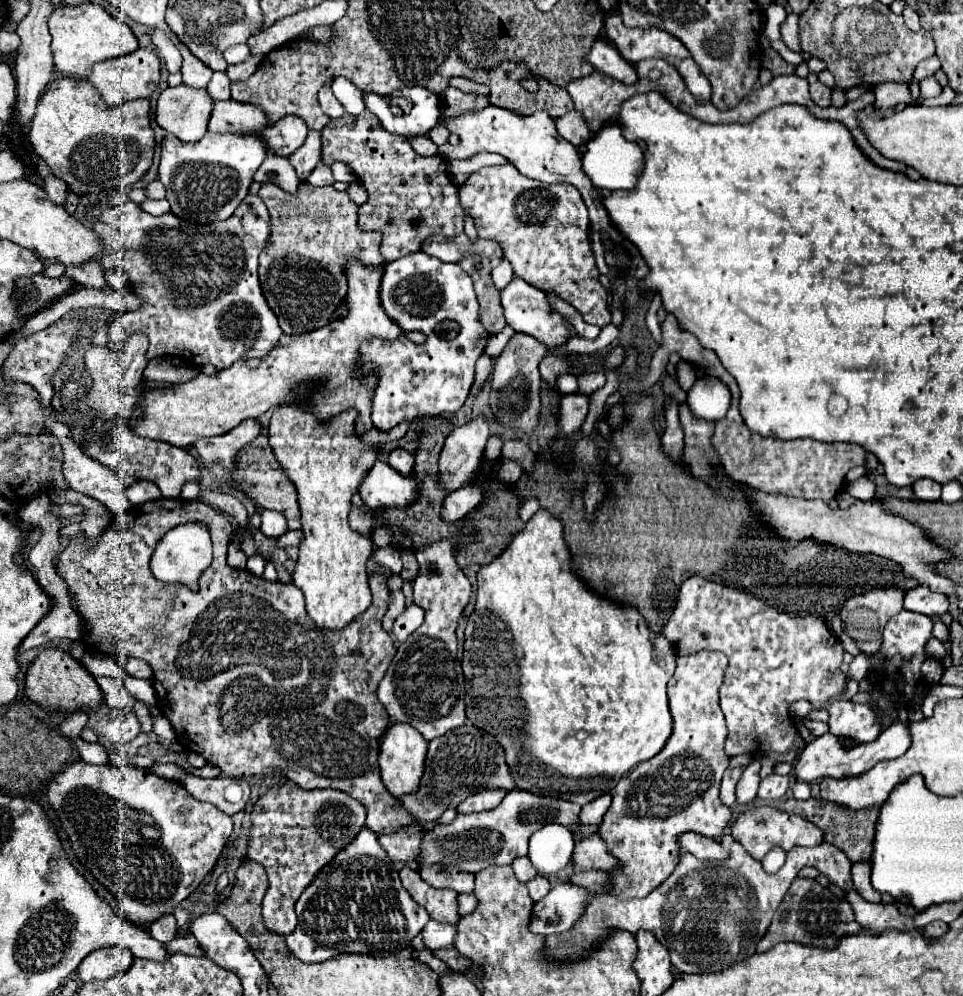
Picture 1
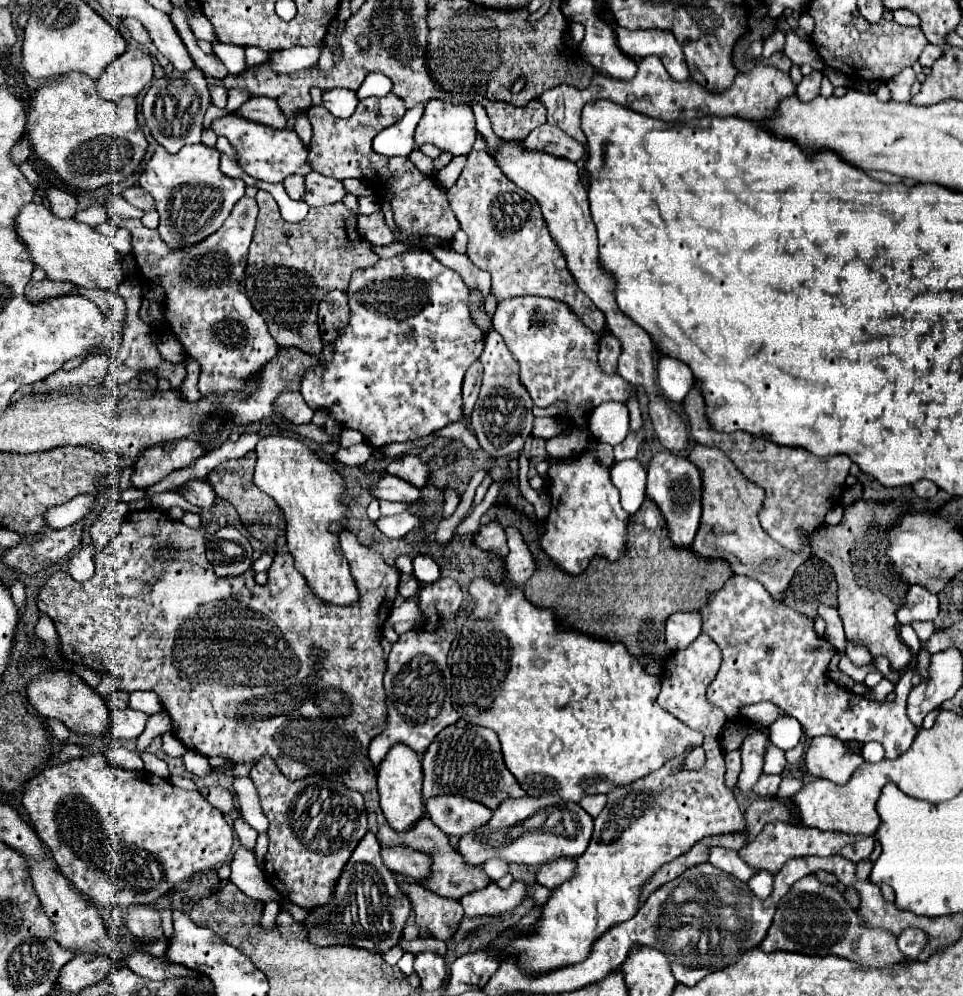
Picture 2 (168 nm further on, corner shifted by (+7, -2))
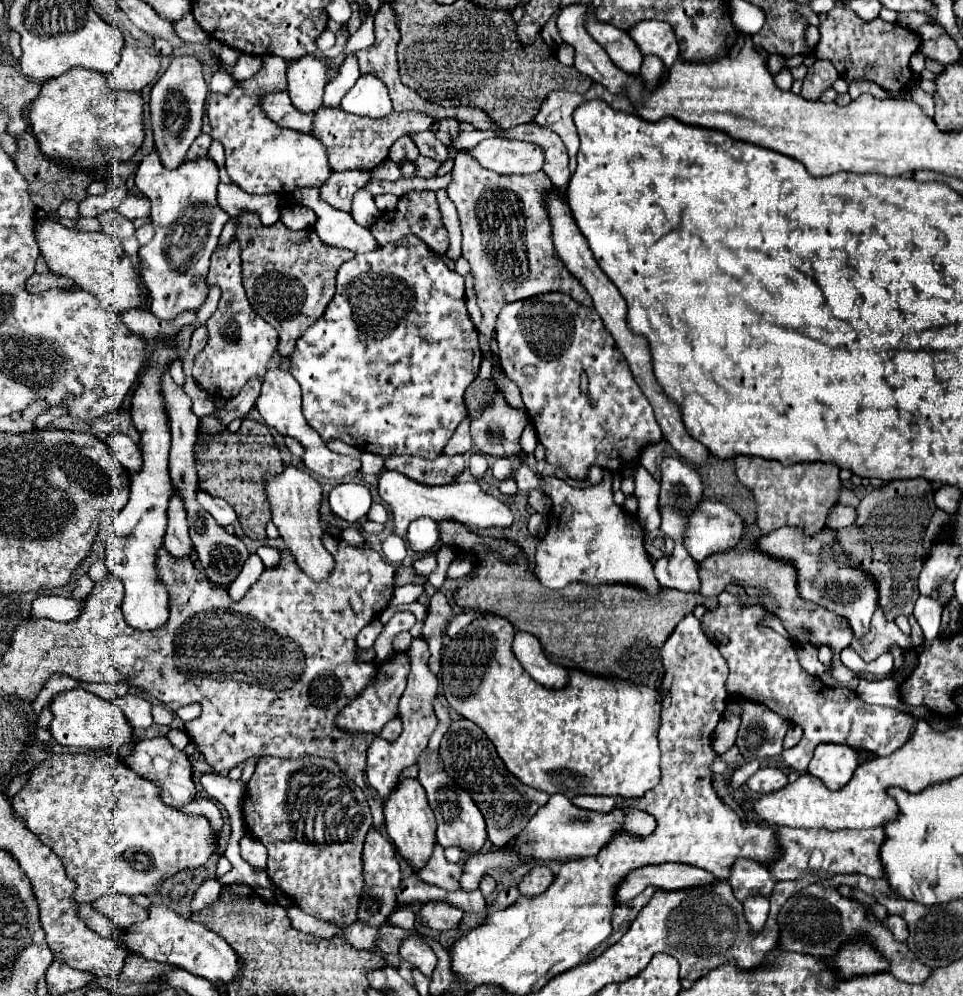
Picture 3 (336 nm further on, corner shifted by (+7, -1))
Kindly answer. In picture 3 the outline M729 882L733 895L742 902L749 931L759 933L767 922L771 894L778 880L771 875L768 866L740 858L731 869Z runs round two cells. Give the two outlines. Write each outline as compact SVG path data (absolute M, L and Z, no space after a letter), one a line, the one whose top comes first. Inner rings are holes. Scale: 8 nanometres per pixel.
M740 858L731 869L729 882L733 895L738 901L744 902L748 897L771 898L778 880L771 875L768 866Z
M761 896L748 897L742 902L745 921L747 921L752 934L759 933L767 922L770 910L770 898Z

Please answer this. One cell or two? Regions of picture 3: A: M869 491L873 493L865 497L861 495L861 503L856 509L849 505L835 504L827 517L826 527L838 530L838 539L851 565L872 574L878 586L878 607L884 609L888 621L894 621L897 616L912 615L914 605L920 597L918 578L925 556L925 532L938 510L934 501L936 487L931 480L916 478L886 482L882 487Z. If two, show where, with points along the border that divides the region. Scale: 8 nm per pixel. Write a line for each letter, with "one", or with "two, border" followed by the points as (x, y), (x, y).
A: two, border (856, 509), (856, 519), (850, 525), (837, 529)

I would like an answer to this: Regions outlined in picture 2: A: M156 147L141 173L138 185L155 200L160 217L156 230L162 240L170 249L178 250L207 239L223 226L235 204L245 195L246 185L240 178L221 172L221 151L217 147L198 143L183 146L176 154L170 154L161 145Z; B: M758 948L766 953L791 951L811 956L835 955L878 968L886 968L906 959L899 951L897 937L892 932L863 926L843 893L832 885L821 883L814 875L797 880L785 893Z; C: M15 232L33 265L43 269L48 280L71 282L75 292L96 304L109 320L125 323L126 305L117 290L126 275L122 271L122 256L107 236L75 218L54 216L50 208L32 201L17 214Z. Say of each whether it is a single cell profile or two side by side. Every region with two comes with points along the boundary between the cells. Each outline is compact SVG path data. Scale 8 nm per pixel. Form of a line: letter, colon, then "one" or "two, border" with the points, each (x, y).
A: one
B: one
C: two, border (75, 287), (97, 287), (116, 293)

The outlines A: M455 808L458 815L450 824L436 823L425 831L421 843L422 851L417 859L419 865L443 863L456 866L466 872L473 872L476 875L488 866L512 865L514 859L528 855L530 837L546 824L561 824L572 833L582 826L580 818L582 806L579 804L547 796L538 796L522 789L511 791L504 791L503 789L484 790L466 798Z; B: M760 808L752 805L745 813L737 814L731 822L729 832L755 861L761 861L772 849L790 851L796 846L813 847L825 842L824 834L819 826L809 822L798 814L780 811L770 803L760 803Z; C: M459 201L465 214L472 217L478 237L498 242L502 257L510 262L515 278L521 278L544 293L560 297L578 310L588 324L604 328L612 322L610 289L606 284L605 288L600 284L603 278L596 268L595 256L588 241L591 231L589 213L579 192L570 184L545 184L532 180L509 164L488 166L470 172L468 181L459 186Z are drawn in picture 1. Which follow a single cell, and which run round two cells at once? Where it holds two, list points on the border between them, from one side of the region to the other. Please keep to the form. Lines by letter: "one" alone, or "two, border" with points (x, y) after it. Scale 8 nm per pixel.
A: two, border (507, 791), (501, 800), (490, 809), (458, 815)
B: one
C: one

